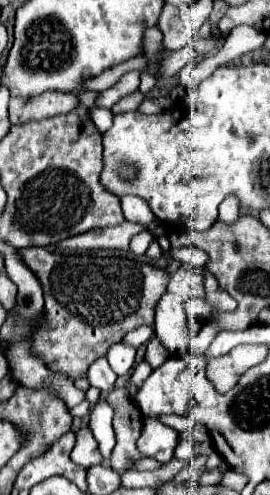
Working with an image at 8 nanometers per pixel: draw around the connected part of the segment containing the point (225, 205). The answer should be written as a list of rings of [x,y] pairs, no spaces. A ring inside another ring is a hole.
[[[228,194],[224,198],[224,202],[220,204],[220,216],[218,218],[222,222],[234,222],[238,218],[238,214],[240,214],[240,210],[238,210],[238,198],[232,196],[232,194]]]

